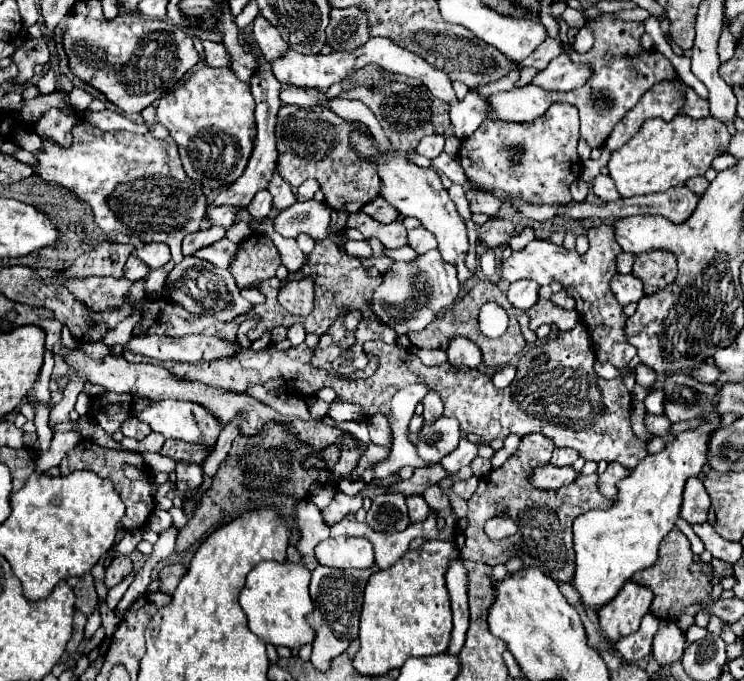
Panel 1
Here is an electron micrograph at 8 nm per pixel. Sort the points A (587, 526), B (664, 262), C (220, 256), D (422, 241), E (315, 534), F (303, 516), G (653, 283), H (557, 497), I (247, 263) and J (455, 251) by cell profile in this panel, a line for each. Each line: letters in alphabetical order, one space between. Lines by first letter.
A
B G
C
D
E F
H
I
J

